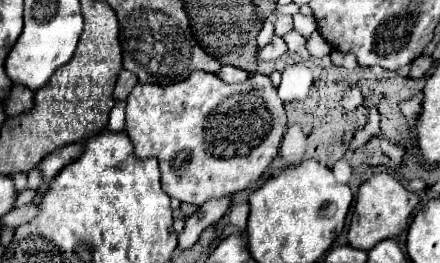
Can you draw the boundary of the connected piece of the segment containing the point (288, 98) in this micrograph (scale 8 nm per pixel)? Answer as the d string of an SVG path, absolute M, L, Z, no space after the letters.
M296 62L282 70L282 82L278 86L278 96L284 102L300 102L308 98L312 86L314 86L312 70L306 64Z

